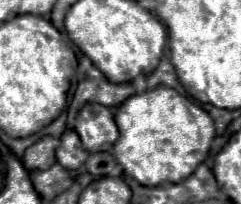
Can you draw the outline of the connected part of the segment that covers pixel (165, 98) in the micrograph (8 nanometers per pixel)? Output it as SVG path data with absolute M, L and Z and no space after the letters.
M164 85L128 97L116 111L116 125L120 137L114 143L114 157L122 165L124 175L146 187L166 181L178 183L190 177L206 159L214 139L212 117L176 89Z

